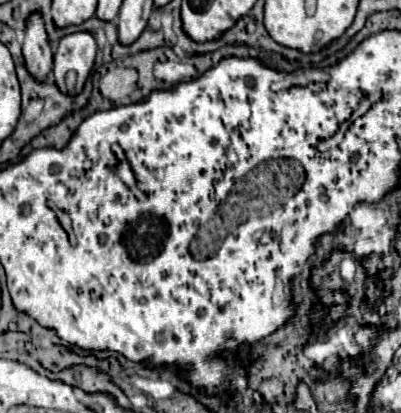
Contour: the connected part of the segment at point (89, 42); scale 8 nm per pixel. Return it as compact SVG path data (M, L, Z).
M68 34L60 40L58 44L58 50L56 50L56 56L54 56L54 78L56 78L56 86L60 88L60 92L66 92L66 72L74 70L78 74L78 82L76 82L76 94L82 92L84 88L84 82L92 70L92 64L94 64L94 58L96 58L96 40L92 34Z

